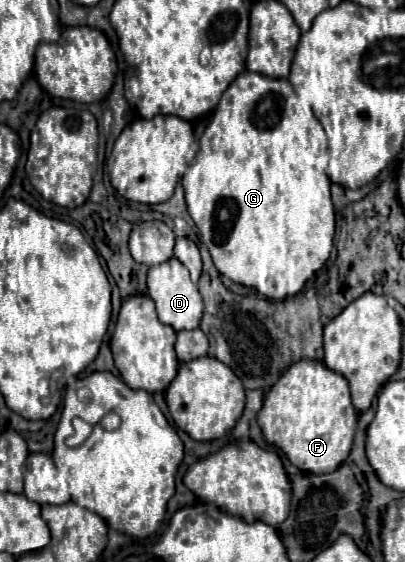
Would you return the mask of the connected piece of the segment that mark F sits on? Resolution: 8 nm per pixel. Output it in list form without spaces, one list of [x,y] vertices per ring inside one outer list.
[[[314,360],[292,364],[272,386],[258,412],[258,424],[266,442],[278,446],[296,468],[308,474],[334,472],[348,458],[356,420],[358,412],[352,406],[346,378]]]

